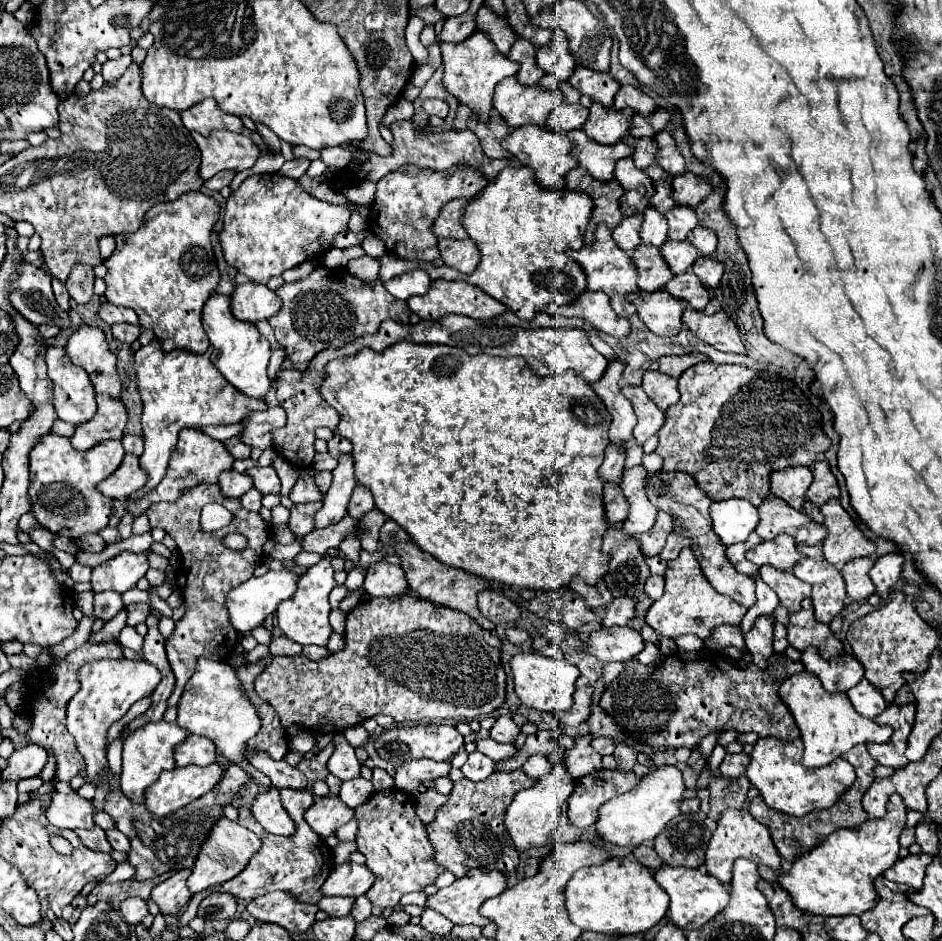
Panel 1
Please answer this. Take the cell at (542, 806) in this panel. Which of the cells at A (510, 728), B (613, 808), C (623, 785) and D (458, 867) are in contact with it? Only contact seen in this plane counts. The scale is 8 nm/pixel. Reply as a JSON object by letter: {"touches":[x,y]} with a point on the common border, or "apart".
{"A":"apart","B":"apart","C":{"touches":[572,792]},"D":{"touches":[505,818]}}

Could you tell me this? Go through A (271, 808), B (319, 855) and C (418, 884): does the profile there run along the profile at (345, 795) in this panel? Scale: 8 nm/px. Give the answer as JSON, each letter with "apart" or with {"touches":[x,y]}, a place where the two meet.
{"A":"apart","B":"apart","C":{"touches":[364,802]}}

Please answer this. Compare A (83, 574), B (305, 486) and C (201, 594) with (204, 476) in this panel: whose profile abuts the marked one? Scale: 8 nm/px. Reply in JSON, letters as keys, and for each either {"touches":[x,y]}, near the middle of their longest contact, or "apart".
{"A":"apart","B":"apart","C":{"touches":[180,495]}}

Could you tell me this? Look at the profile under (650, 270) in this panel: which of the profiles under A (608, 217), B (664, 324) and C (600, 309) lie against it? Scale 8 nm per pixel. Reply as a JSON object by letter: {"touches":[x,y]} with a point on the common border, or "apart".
{"A":"apart","B":{"touches":[653,290]},"C":"apart"}

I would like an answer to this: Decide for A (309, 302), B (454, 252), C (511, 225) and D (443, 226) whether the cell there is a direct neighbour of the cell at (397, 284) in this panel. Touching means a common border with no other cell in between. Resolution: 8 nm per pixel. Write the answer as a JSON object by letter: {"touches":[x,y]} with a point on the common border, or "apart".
{"A":{"touches":[390,292]},"B":"apart","C":{"touches":[408,271]},"D":"apart"}

